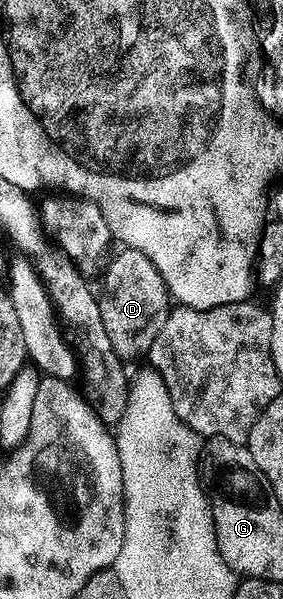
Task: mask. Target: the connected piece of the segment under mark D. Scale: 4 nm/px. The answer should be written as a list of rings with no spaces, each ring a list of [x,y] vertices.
[[[131,248],[118,250],[114,261],[107,266],[106,277],[102,280],[102,296],[100,292],[97,302],[100,329],[102,328],[103,334],[106,335],[111,350],[122,360],[134,360],[137,356],[145,357],[149,353],[152,342],[156,338],[160,326],[164,326],[166,314],[172,307],[172,297],[166,291],[166,284],[160,278],[156,266],[152,266],[152,262],[148,262],[148,258],[144,258],[144,254]]]

